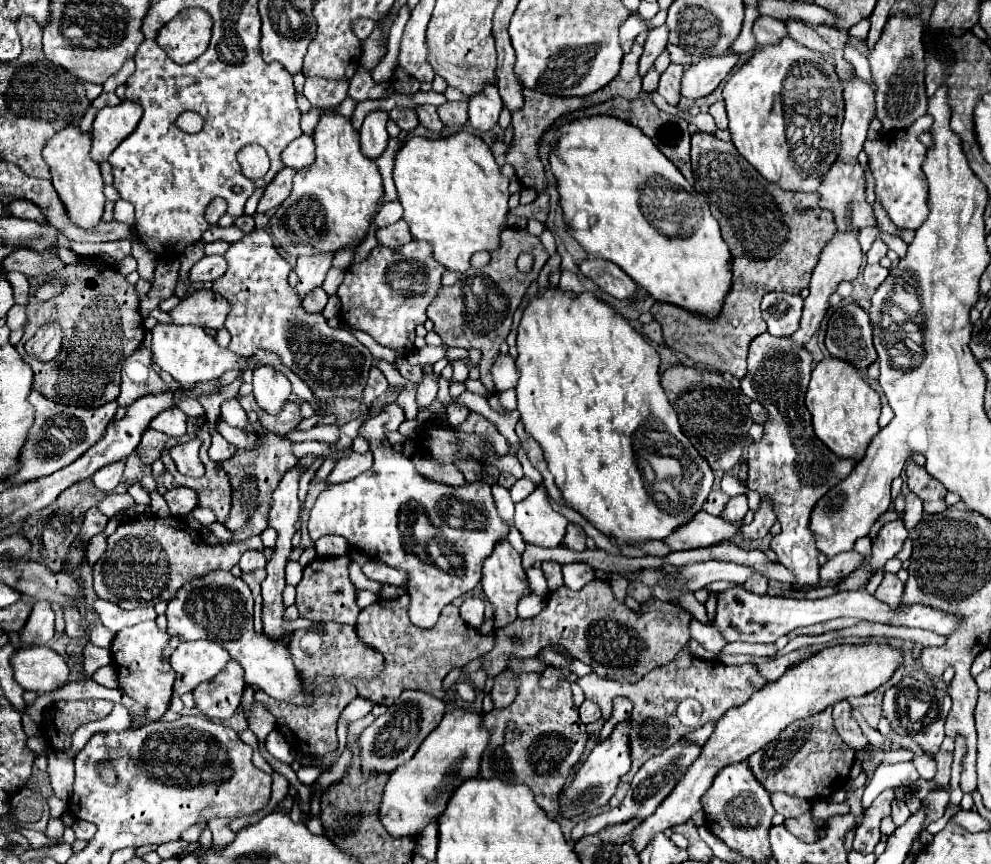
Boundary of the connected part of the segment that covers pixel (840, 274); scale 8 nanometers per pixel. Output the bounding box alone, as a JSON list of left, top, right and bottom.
[792,228,862,346]

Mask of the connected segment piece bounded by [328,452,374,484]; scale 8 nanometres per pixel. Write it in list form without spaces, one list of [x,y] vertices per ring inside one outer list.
[[[350,452],[348,456],[344,456],[342,460],[336,462],[332,474],[328,476],[328,484],[336,484],[336,482],[346,482],[358,474],[362,474],[364,470],[368,470],[372,466],[372,452],[366,454],[356,454]]]

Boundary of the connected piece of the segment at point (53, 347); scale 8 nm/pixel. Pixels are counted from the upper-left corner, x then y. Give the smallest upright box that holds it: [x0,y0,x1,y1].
[26,324,62,360]

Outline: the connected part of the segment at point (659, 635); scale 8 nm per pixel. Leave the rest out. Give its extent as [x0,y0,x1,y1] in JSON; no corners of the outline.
[482,580,692,682]

